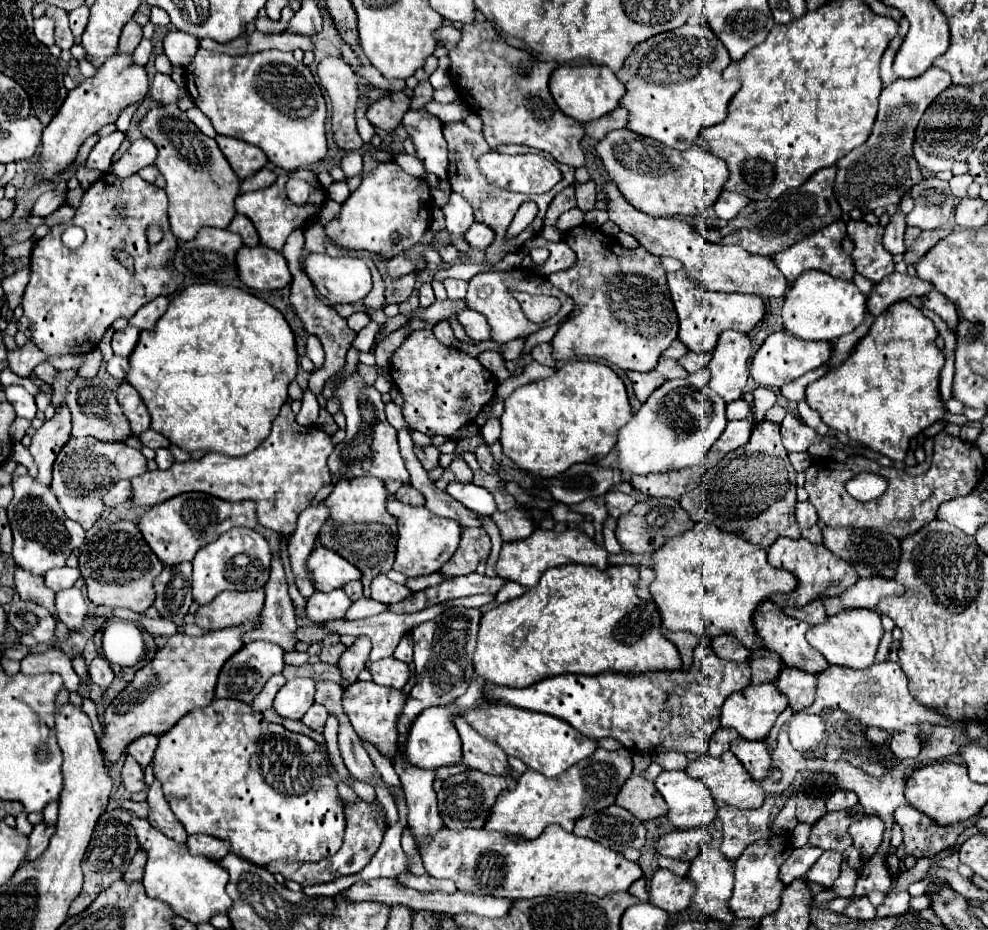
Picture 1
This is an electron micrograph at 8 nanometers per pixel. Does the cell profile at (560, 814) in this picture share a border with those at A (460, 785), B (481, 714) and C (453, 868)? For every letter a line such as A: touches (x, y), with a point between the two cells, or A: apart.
A: touches (495, 801)
B: touches (562, 771)
C: touches (528, 839)

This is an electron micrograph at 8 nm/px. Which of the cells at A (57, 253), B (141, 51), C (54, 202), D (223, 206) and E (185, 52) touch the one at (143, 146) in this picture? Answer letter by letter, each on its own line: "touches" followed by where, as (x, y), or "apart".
A: touches (120, 177)
B: apart
C: apart
D: touches (153, 145)
E: apart

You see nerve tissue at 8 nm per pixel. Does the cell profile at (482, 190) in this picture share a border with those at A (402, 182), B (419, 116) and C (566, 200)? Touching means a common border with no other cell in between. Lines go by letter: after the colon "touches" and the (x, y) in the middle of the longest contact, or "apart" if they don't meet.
A: apart
B: touches (447, 149)
C: touches (549, 204)

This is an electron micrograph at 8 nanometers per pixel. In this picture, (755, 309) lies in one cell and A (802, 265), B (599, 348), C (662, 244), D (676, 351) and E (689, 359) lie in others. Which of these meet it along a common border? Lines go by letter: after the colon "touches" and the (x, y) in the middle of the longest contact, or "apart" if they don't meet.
A: apart
B: touches (673, 305)
C: touches (716, 291)
D: touches (683, 344)
E: touches (699, 352)

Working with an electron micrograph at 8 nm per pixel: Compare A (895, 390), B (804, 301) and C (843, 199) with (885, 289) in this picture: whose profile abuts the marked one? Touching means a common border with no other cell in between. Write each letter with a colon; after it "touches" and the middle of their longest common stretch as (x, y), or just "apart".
A: touches (889, 306)
B: touches (865, 305)
C: apart

